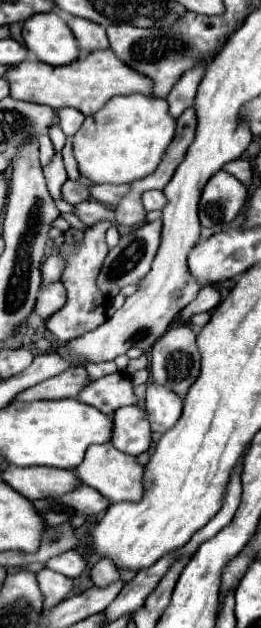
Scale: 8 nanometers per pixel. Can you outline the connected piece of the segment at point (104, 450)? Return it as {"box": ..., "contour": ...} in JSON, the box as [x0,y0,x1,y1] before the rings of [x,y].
{"box":[76,444,144,502],"contour":[[[100,444],[100,446],[90,446],[86,450],[84,462],[76,468],[78,478],[82,484],[98,490],[102,496],[106,496],[112,502],[120,500],[138,500],[144,494],[144,466],[138,464],[136,456],[128,456],[120,450],[116,450],[112,444]]]}

